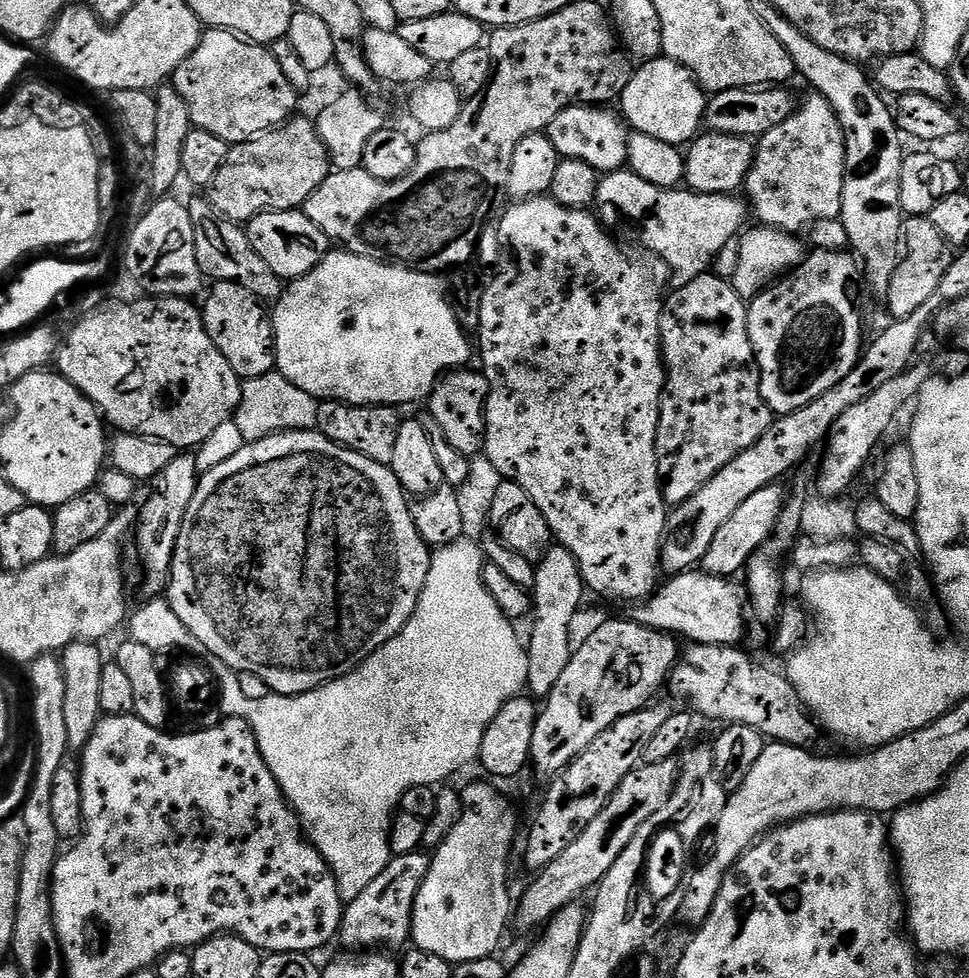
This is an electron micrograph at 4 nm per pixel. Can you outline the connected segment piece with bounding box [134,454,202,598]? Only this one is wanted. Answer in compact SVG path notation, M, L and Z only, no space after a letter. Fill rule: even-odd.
M178 454L172 461L170 461L164 469L161 470L158 475L152 479L150 482L150 488L153 488L152 497L149 498L148 501L145 502L144 505L139 505L138 515L136 518L136 526L134 529L134 540L136 536L136 548L140 551L140 564L144 567L144 588L148 591L147 595L152 598L159 597L161 593L165 591L168 587L168 575L172 573L172 552L176 548L176 542L178 540L178 534L182 530L182 522L186 518L186 510L190 506L190 498L194 498L194 490L196 489L196 482L200 479L202 472L201 469L196 469L196 460L192 454Z

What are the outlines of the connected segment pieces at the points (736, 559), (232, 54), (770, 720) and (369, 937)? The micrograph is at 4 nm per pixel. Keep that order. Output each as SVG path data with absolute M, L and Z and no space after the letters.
M779 483L768 484L758 494L750 494L730 518L714 534L714 542L710 542L710 550L705 554L702 561L703 571L715 576L735 577L735 572L743 573L748 567L748 560L760 547L768 541L772 531L776 529L776 522L784 508L786 492L780 489Z
M210 28L201 35L194 54L178 66L174 86L190 110L193 129L201 128L210 134L218 134L218 138L225 140L229 146L244 144L263 132L269 132L271 128L279 128L297 111L298 93L294 86L290 86L286 74L282 74L282 66L278 66L271 51L265 45L254 44L225 28Z
M689 643L687 647L666 681L674 695L692 700L691 707L709 721L745 724L758 730L768 742L799 748L812 746L816 740L817 721L796 699L796 691L783 671L775 672L764 664L755 664L740 646Z
M423 851L411 852L410 854L402 854L401 856L393 856L392 861L386 866L386 870L382 870L382 874L378 874L378 878L374 878L374 882L370 882L370 886L366 886L366 890L362 890L362 894L358 894L358 898L347 901L344 909L344 916L340 919L340 930L338 933L339 943L344 943L348 950L376 950L381 946L379 944L404 944L409 943L412 934L412 911L414 910L414 902L418 890L422 886L422 882L428 873L429 857Z

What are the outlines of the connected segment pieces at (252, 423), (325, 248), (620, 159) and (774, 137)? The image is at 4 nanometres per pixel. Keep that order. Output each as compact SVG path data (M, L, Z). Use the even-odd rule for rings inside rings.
M278 370L245 380L240 389L242 398L236 407L234 425L240 431L241 441L261 440L275 432L306 432L316 428L321 401L306 394L306 390L294 386L294 382L287 380Z
M278 210L277 212L263 212L247 221L246 231L250 238L250 246L278 274L281 280L291 282L299 280L310 270L317 268L330 251L330 241L322 230L306 218L302 210Z
M573 106L562 110L546 129L550 142L565 160L586 162L601 174L621 171L628 163L629 125L619 111L608 106Z
M808 94L805 100L799 101L797 110L794 114L790 114L790 118L786 118L786 122L782 122L782 126L774 126L774 130L770 130L764 136L759 137L758 143L754 148L752 157L752 169L748 171L746 181L747 203L750 205L750 212L753 217L757 216L759 223L765 228L780 228L784 232L793 234L803 233L812 225L822 222L823 219L834 219L839 217L842 210L842 186L844 185L844 163L846 162L846 150L844 149L844 131L838 122L838 118L834 114L834 110L830 106L830 102L826 102L826 98L822 98L818 94Z

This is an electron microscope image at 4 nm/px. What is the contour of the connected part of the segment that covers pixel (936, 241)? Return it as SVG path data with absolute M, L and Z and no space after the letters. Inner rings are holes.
M909 216L904 221L904 250L900 257L898 270L894 270L894 278L890 278L890 290L886 297L889 317L901 320L918 306L930 302L930 294L938 290L938 282L942 282L942 274L946 274L950 263L950 245L938 234L938 226L927 216Z

